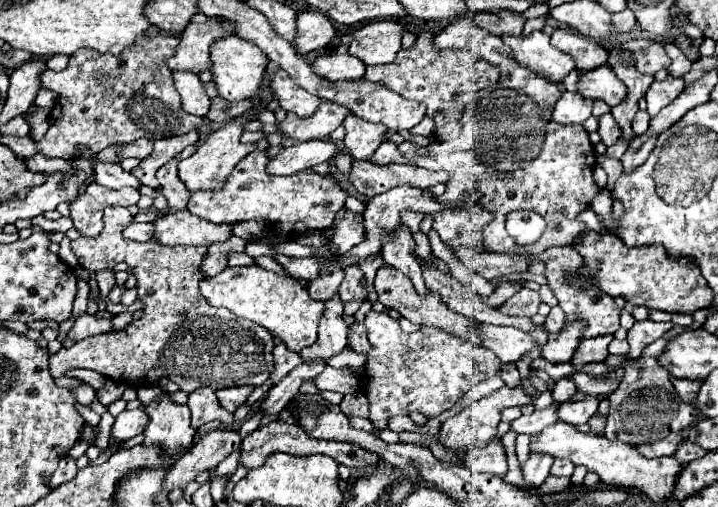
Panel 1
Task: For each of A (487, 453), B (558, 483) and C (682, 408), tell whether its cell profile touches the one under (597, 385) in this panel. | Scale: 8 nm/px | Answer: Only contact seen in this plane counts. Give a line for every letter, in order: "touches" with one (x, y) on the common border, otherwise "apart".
A: apart
B: apart
C: touches (620, 382)

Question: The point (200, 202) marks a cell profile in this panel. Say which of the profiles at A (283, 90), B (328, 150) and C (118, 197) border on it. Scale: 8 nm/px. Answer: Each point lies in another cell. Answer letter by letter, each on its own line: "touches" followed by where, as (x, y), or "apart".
A: apart
B: touches (279, 175)
C: apart

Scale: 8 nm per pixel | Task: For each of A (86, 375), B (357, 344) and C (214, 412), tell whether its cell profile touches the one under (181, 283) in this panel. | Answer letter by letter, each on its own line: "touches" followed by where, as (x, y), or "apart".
A: touches (88, 369)
B: apart
C: touches (215, 394)

